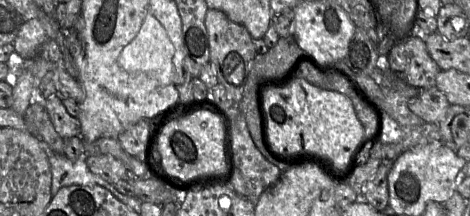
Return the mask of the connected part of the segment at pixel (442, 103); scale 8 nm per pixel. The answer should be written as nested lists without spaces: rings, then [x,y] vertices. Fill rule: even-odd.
[[[436,87],[420,89],[417,97],[410,99],[410,110],[426,123],[439,123],[450,103],[446,95]]]

